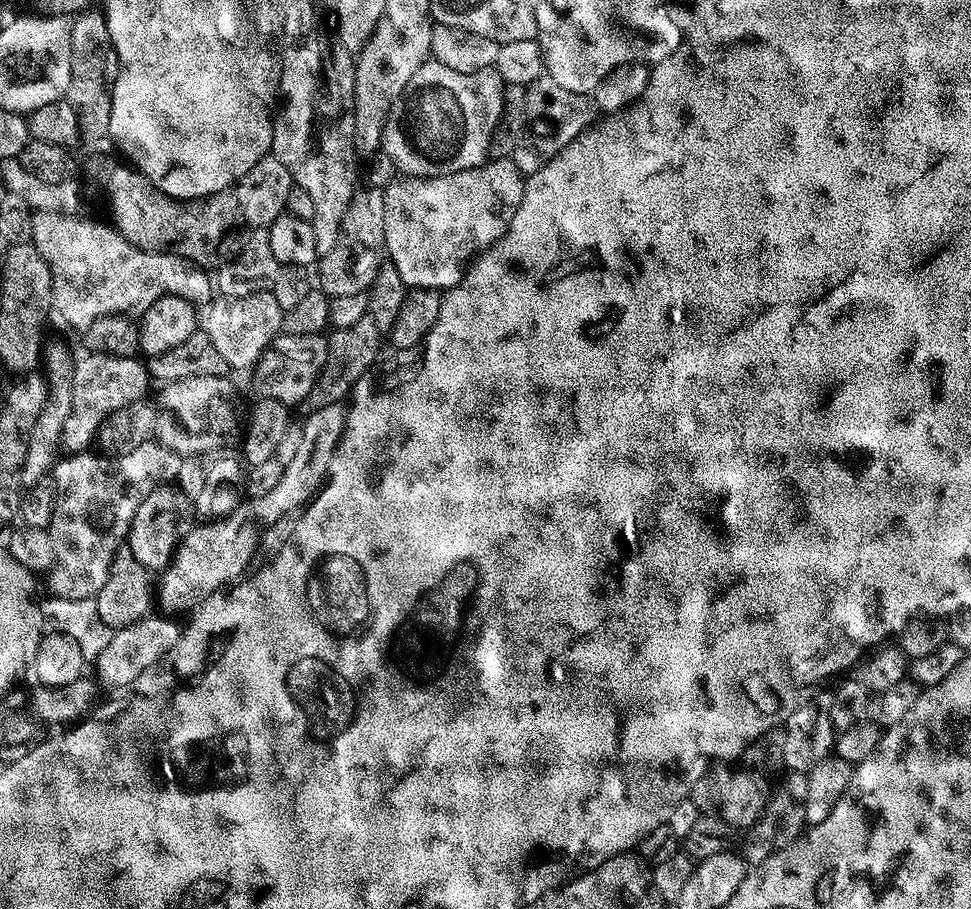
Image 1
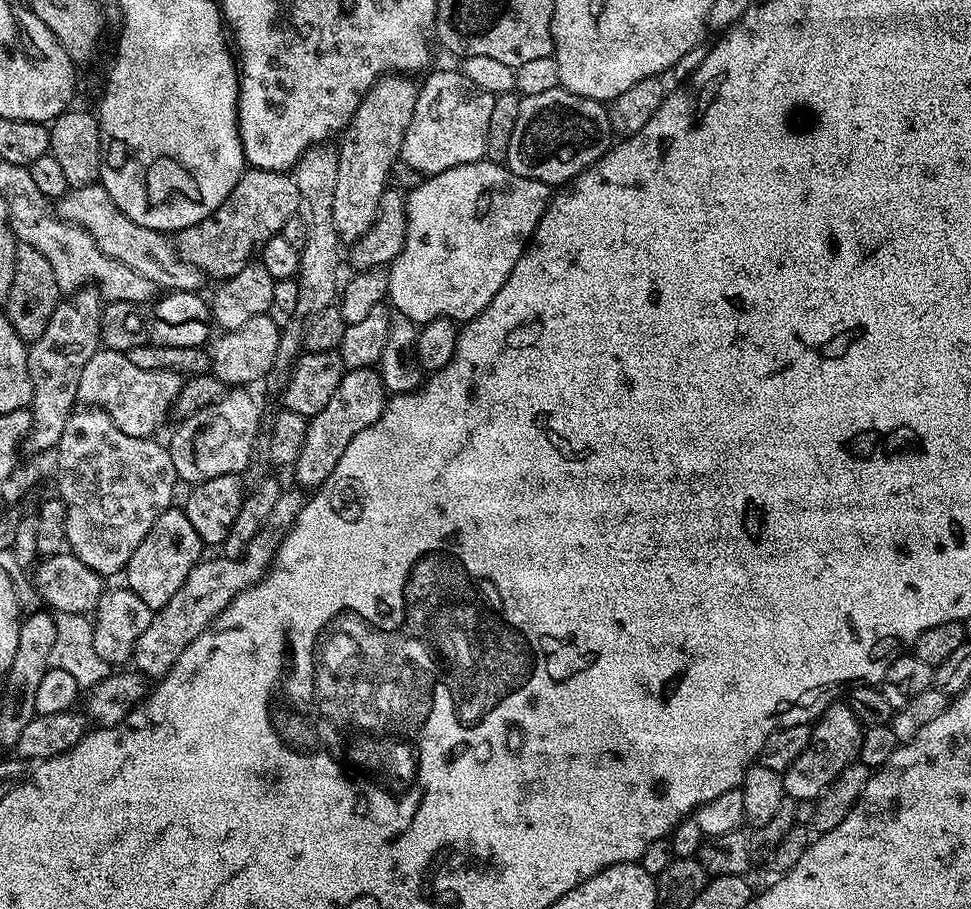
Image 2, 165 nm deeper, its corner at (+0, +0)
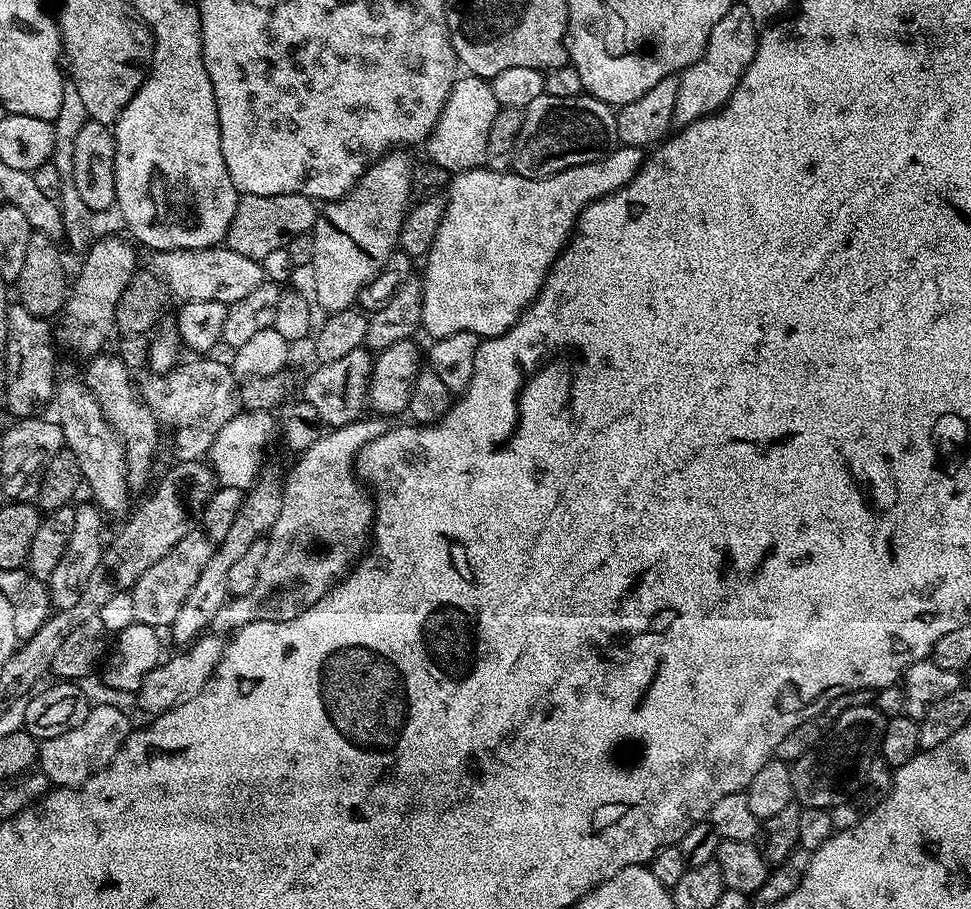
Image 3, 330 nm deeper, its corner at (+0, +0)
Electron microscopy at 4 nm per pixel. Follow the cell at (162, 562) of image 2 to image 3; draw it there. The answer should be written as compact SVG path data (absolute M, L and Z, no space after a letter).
M194 530L166 554L166 558L158 558L131 590L134 602L134 618L137 624L145 624L157 630L167 629L178 618L178 610L182 610L182 602L186 602L186 594L190 594L194 582L198 582L198 574L210 562L214 551L213 541L203 531Z

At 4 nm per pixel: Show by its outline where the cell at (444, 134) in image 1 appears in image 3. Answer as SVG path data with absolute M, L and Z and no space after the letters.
M461 75L452 85L446 106L442 106L442 114L427 138L427 159L442 166L449 174L485 167L486 138L490 138L490 126L497 111L498 105L491 83L483 76Z

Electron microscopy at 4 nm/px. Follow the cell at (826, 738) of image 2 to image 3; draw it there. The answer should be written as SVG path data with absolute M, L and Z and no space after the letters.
M872 704L854 706L850 710L846 710L846 714L842 714L838 718L838 722L834 722L834 726L818 746L814 746L806 754L802 754L802 758L791 761L792 795L795 803L804 808L827 808L829 810L840 804L849 803L852 795L860 787L862 789L865 787L870 762L877 759L880 750L885 723L886 717Z

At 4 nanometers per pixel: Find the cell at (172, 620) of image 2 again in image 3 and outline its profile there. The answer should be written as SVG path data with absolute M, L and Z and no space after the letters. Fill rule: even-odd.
M372 414L341 428L325 431L318 442L310 446L310 450L299 453L297 460L300 461L293 466L288 480L286 476L282 484L282 510L278 514L278 522L274 522L267 537L268 549L255 594L228 599L222 610L214 614L211 626L213 633L232 634L244 624L257 619L261 615L258 597L283 584L292 587L288 592L288 605L285 606L283 615L288 618L295 616L298 610L309 608L315 600L321 600L341 575L340 563L344 556L336 548L345 544L352 552L365 551L364 539L369 539L374 523L374 500L356 474L356 455L362 446L378 438L384 431L385 421L379 415ZM316 543L324 547L320 556L312 549L312 544Z

